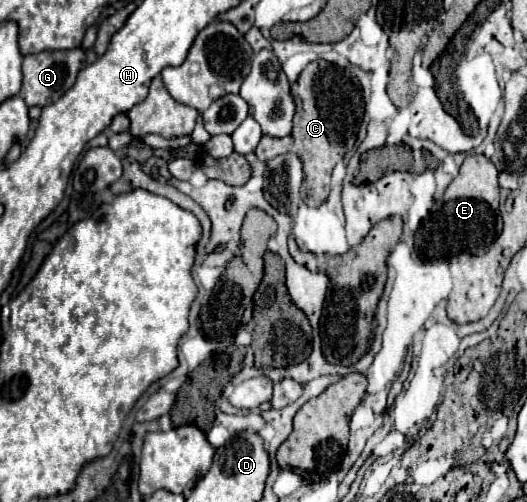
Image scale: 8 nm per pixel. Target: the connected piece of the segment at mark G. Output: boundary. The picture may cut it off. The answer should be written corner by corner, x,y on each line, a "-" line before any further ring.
80,48
72,50
42,50
36,54
24,56
22,72
24,72
24,84
20,90
20,98
28,106
46,106
56,102
68,88
72,88
78,70
84,64
84,52

